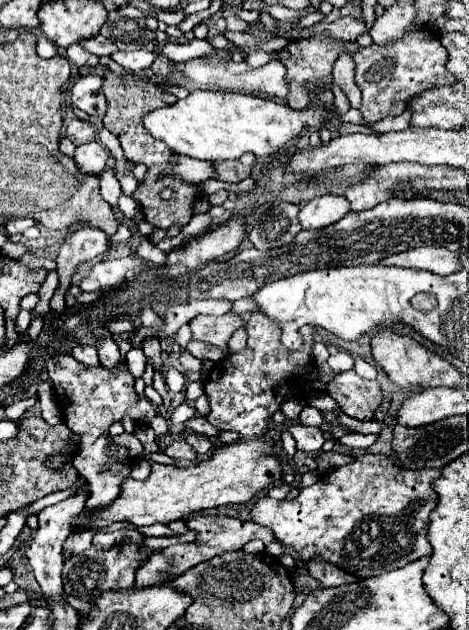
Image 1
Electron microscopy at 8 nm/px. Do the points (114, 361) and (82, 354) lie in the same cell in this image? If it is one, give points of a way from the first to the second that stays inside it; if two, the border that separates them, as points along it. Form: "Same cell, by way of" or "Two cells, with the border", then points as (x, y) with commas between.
Two cells, with the border (95, 346), (98, 351), (98, 356), (101, 365)

